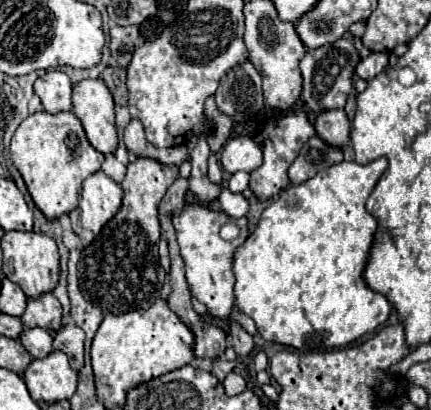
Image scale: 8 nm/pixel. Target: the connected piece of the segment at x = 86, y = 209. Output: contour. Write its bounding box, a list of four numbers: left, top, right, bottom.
[68,171,122,243]

